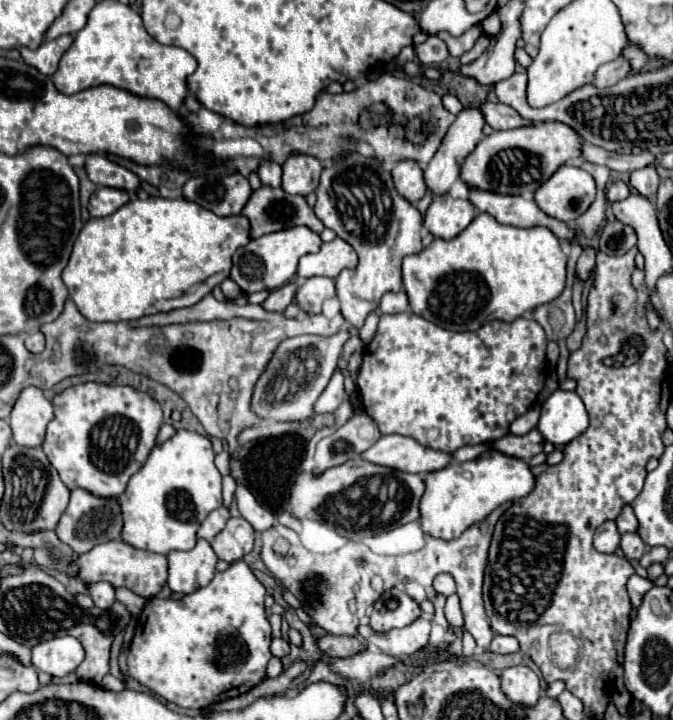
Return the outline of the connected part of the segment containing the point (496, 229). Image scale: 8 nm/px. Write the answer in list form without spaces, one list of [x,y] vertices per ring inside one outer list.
[[[480,213],[458,237],[450,241],[434,239],[424,251],[404,257],[402,281],[410,309],[416,315],[450,331],[476,331],[492,319],[512,323],[512,319],[522,317],[526,311],[534,311],[538,305],[556,299],[566,285],[566,257],[560,249],[560,241],[550,229],[500,225],[488,213]]]

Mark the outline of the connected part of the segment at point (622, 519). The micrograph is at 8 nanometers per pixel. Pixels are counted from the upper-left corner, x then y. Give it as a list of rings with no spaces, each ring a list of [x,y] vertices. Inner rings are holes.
[[[624,507],[624,511],[616,519],[616,525],[618,525],[620,533],[628,533],[628,531],[634,531],[638,527],[638,521],[636,521],[636,517],[634,517],[630,507]]]

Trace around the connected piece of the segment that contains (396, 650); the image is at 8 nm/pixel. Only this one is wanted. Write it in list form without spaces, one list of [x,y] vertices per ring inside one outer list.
[[[424,617],[416,619],[414,623],[410,623],[408,627],[402,629],[392,629],[388,633],[376,633],[372,631],[366,623],[360,623],[358,627],[358,635],[370,643],[376,645],[378,649],[382,649],[386,655],[392,657],[402,657],[402,655],[412,655],[418,649],[422,649],[428,643],[430,637],[430,627],[432,623]]]

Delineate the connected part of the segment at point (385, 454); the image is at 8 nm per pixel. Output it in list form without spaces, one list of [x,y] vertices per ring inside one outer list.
[[[382,435],[364,455],[362,459],[392,467],[406,473],[430,473],[444,469],[450,463],[450,455],[424,447],[412,437],[402,435]]]

